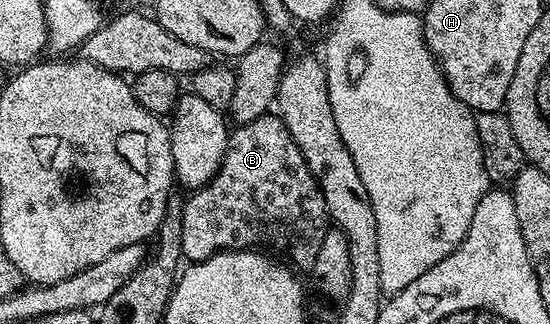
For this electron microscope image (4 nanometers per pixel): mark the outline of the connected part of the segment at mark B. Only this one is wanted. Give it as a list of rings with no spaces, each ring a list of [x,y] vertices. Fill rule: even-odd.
[[[266,115],[246,125],[236,126],[230,132],[229,146],[217,174],[201,189],[192,190],[188,196],[181,216],[181,256],[186,262],[206,261],[211,255],[231,249],[251,249],[264,251],[269,255],[281,255],[277,253],[285,252],[289,256],[288,264],[301,271],[315,267],[319,244],[317,180],[310,175],[295,139],[291,139],[280,117]]]

